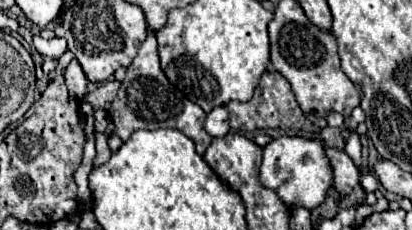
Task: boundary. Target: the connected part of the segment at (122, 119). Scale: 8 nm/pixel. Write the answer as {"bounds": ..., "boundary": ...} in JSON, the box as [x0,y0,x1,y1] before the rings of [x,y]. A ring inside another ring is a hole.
{"bounds":[109,31,213,155],"boundary":[[[149,31],[147,39],[139,47],[137,57],[127,67],[127,77],[121,83],[121,89],[119,89],[117,97],[113,99],[109,115],[111,115],[111,121],[115,123],[115,133],[121,137],[121,141],[127,141],[129,135],[137,129],[173,127],[173,129],[179,129],[181,133],[185,133],[189,139],[193,139],[193,143],[197,147],[197,153],[203,155],[205,149],[209,147],[211,139],[213,139],[203,127],[207,113],[199,105],[195,105],[193,101],[183,97],[169,83],[165,73],[161,71],[159,55],[157,55],[157,39],[155,39],[153,31]]]}

